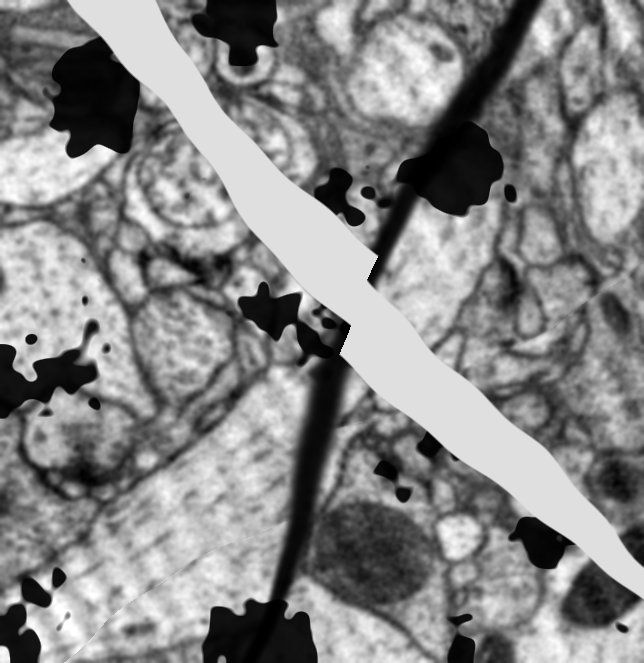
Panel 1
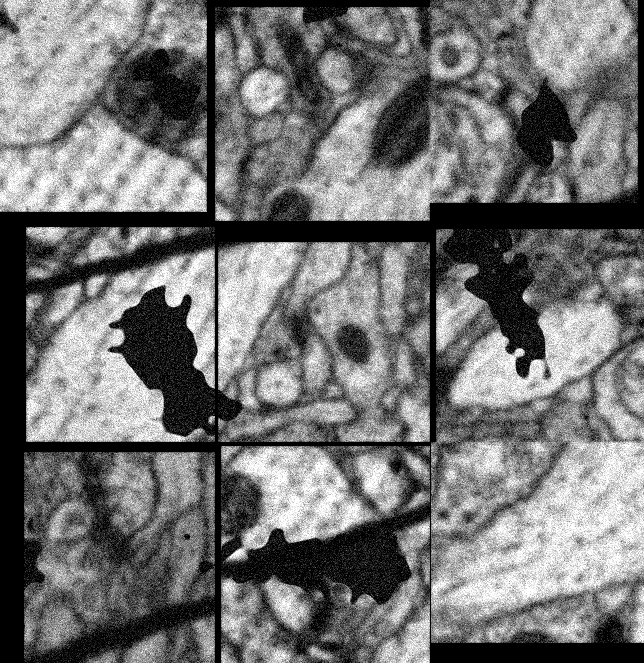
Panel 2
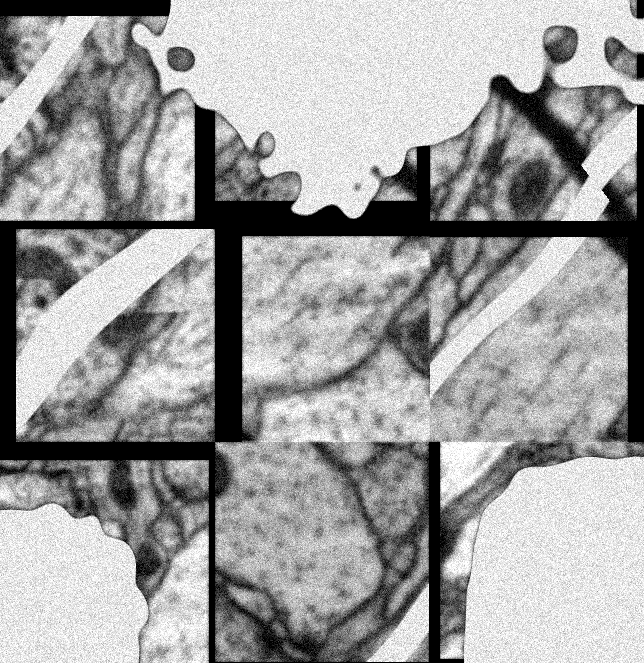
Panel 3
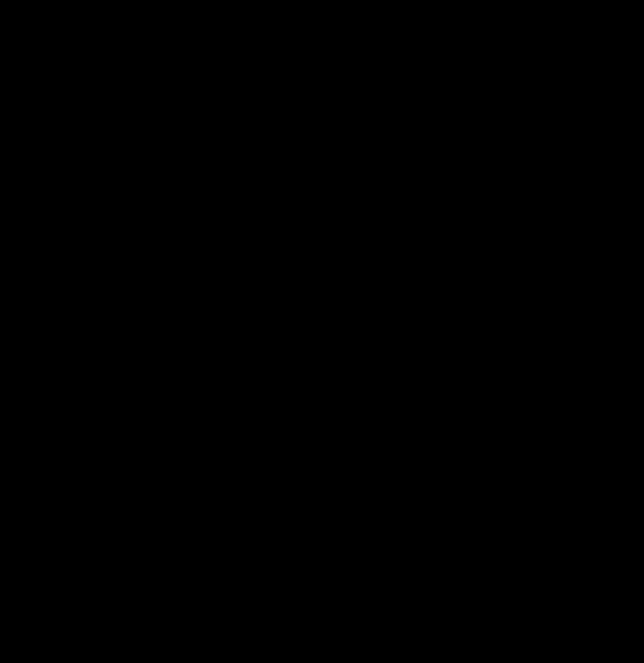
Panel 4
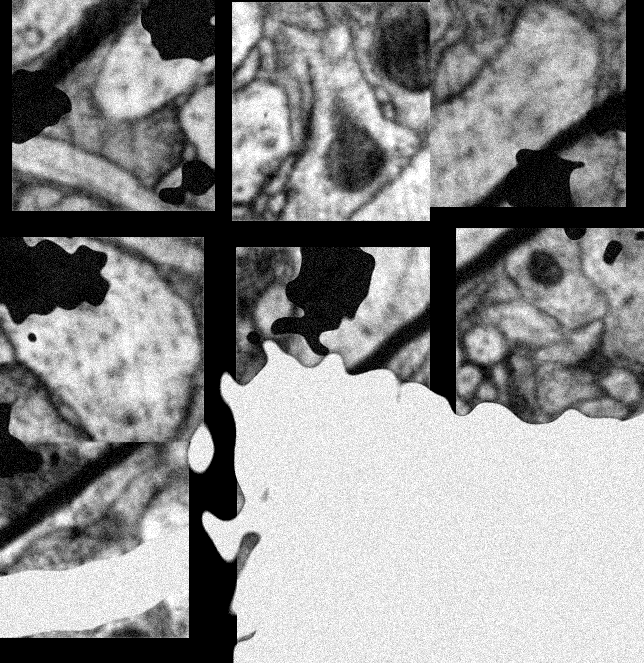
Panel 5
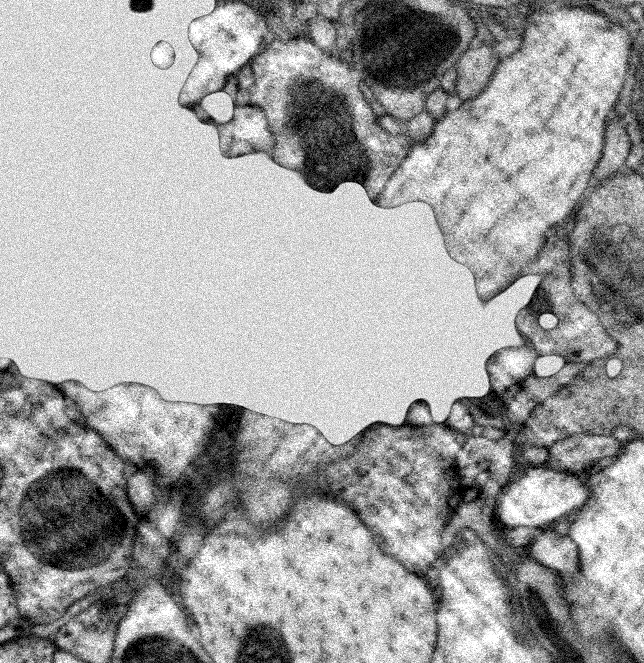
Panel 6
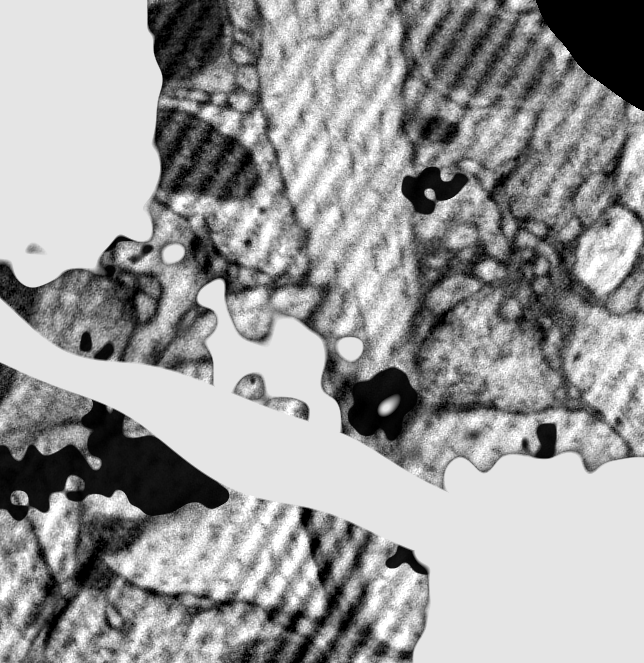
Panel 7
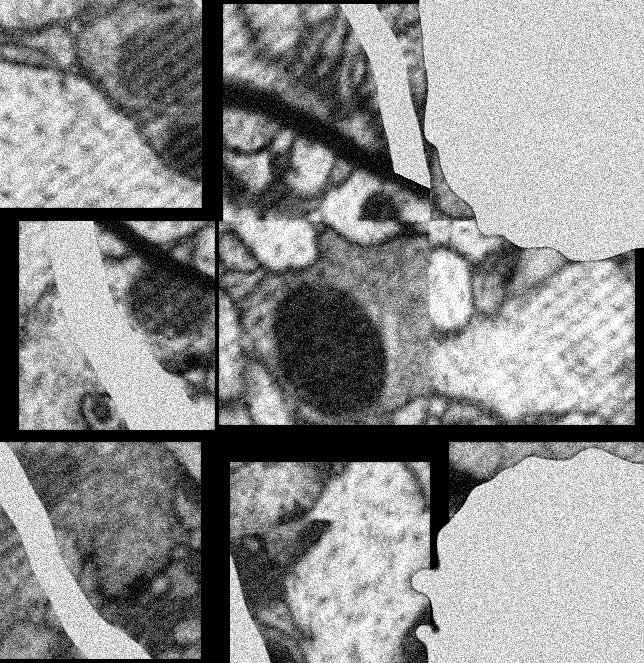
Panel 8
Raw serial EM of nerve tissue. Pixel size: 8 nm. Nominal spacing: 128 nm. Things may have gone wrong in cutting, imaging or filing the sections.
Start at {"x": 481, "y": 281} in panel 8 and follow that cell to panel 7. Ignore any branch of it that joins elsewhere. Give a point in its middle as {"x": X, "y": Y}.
{"x": 624, "y": 300}

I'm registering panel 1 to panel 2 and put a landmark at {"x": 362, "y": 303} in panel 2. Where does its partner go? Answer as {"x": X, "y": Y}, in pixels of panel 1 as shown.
{"x": 574, "y": 288}

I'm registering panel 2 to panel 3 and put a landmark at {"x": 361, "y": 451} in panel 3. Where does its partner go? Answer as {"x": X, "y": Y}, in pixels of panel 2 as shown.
{"x": 393, "y": 493}

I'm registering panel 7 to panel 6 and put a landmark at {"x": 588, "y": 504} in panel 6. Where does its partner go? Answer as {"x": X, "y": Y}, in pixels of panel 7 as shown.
{"x": 641, "y": 232}

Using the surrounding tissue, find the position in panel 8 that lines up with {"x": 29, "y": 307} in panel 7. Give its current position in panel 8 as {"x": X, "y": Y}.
{"x": 345, "y": 316}

